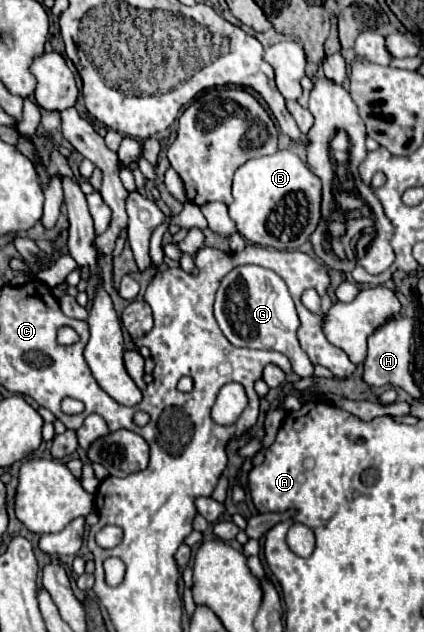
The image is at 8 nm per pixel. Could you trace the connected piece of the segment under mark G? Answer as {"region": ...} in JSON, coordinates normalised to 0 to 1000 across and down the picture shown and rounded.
{"region":[[[571,419],[547,426],[519,448],[505,479],[505,502],[528,527],[528,533],[552,549],[585,552],[642,552],[679,562],[689,584],[703,597],[736,597],[741,578],[726,562],[712,555],[698,524],[708,517],[708,505],[693,489],[693,476],[679,464],[679,454],[665,438],[646,429],[608,422],[608,419]]]}

